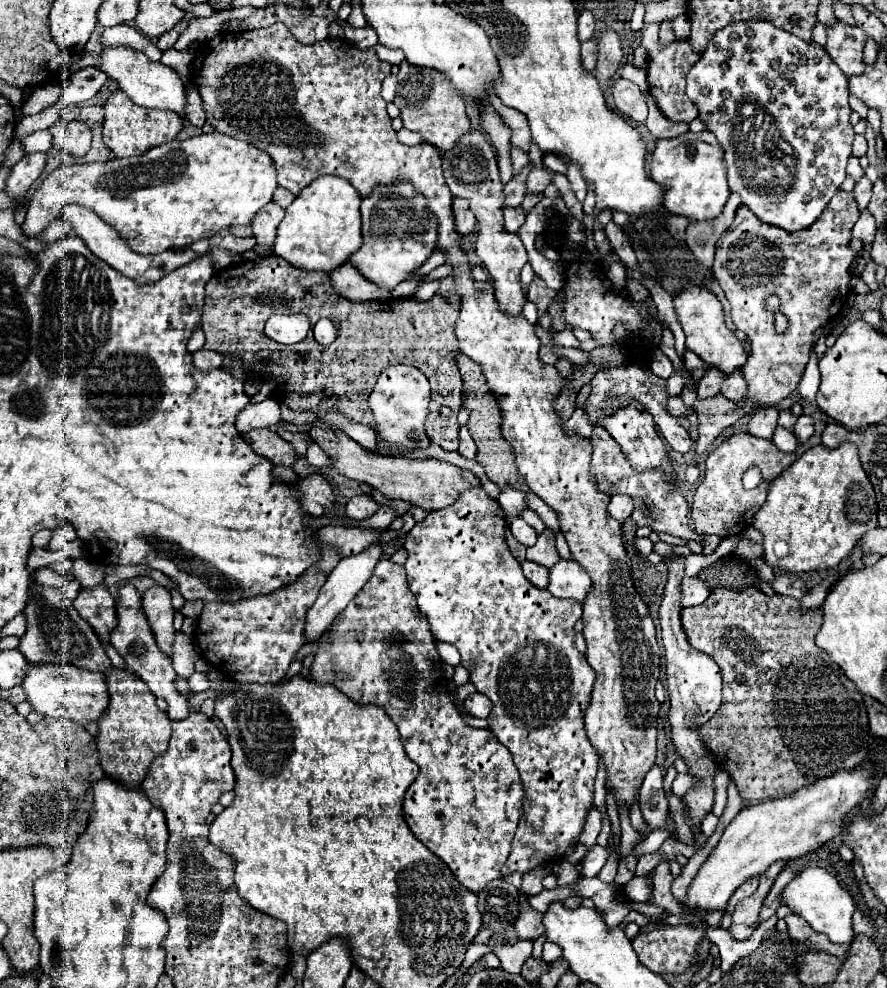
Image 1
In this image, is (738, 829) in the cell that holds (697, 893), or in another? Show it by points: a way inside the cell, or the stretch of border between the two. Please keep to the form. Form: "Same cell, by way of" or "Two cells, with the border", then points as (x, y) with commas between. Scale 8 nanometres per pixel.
Same cell, by way of (727, 863)

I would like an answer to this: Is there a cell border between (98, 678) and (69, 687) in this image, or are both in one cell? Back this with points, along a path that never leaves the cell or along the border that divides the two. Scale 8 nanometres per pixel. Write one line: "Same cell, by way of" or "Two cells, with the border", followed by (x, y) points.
Same cell, by way of (83, 682)

